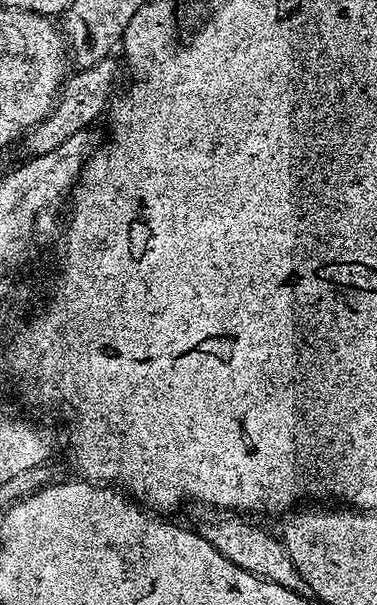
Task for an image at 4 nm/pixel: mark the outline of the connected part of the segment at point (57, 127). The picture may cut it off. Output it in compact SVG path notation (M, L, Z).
M106 59L89 68L73 71L63 81L52 111L40 123L32 125L22 137L22 145L24 144L29 157L48 154L50 150L54 150L59 144L66 142L76 132L85 131L89 127L87 124L92 124L99 116L101 119L105 115L114 96L112 63L111 59Z

